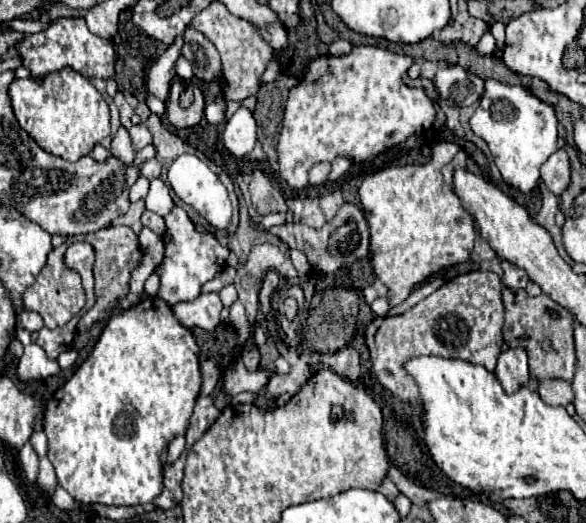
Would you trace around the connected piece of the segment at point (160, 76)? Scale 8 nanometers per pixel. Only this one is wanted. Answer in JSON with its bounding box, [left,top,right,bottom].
[148,35,183,101]

